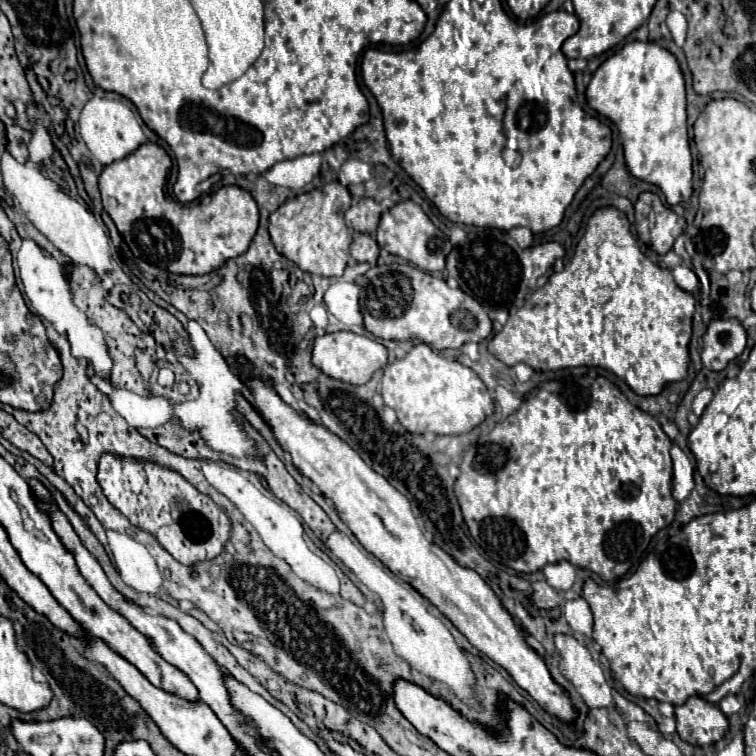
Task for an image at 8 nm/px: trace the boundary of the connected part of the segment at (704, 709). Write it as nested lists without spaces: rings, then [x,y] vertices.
[[[692,696],[676,706],[674,716],[680,738],[692,746],[716,744],[728,730],[728,718],[722,710],[700,696]]]

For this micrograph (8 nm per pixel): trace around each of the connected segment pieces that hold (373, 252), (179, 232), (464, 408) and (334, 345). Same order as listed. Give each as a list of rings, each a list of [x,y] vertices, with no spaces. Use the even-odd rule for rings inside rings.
[[[354,234],[354,242],[350,246],[350,254],[356,262],[368,262],[370,266],[376,266],[378,260],[378,244],[372,234]]]
[[[144,144],[128,158],[116,160],[108,164],[98,180],[102,206],[114,220],[120,236],[132,250],[132,254],[156,268],[162,268],[172,274],[210,274],[220,268],[226,260],[244,254],[252,242],[252,236],[259,226],[259,209],[254,198],[242,190],[240,186],[224,186],[210,197],[209,204],[191,203],[189,206],[169,198],[164,192],[164,178],[168,176],[172,162],[170,156],[156,144]]]
[[[418,342],[404,358],[386,366],[380,394],[390,406],[398,422],[410,434],[444,434],[460,436],[482,424],[494,412],[494,400],[484,382],[456,360],[446,360],[442,352]]]
[[[334,332],[318,336],[312,346],[312,364],[326,376],[342,380],[346,384],[366,384],[376,370],[386,366],[386,360],[388,350],[380,342],[354,332]]]

